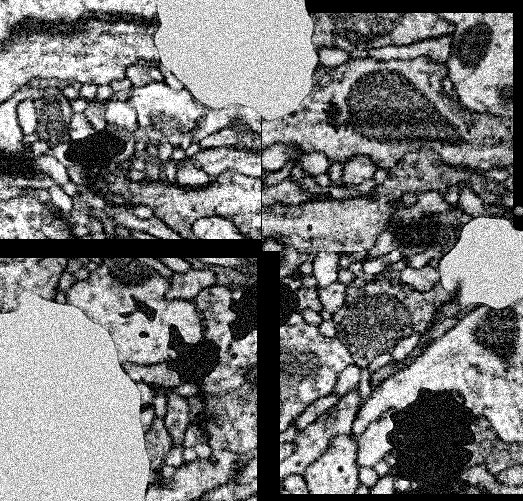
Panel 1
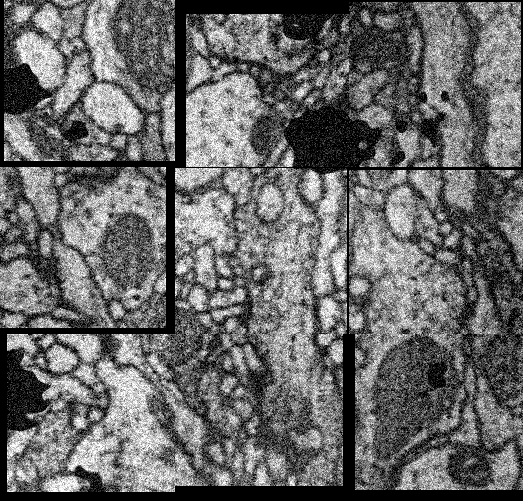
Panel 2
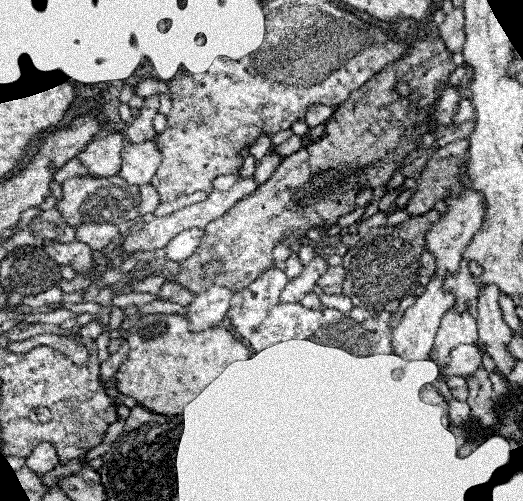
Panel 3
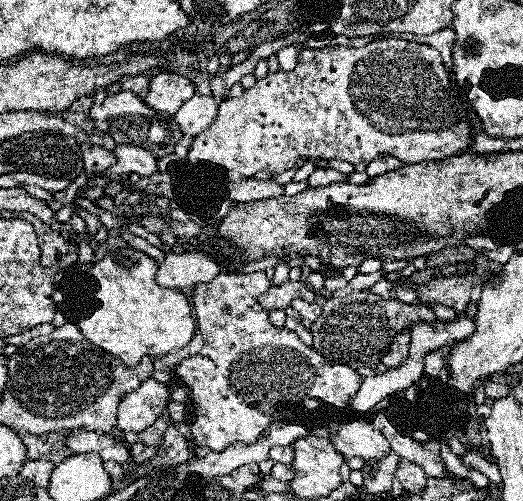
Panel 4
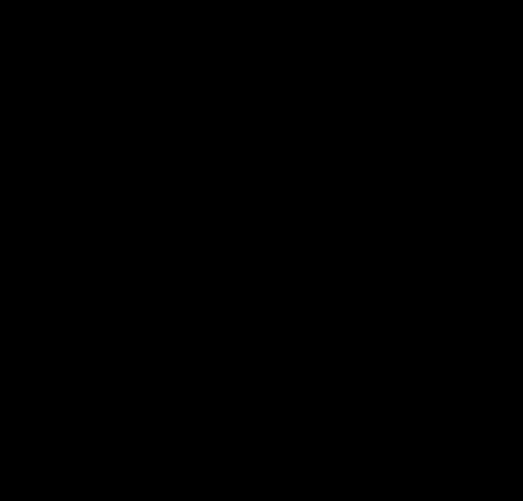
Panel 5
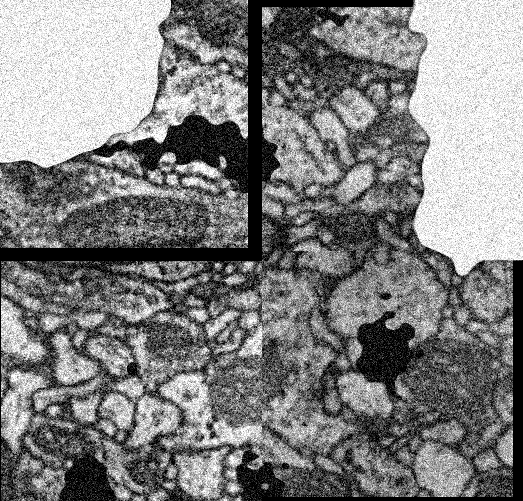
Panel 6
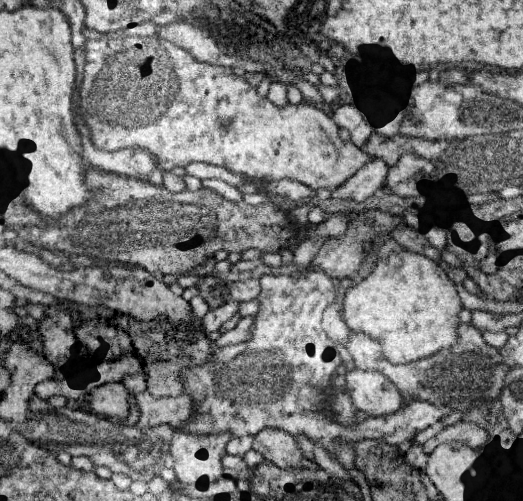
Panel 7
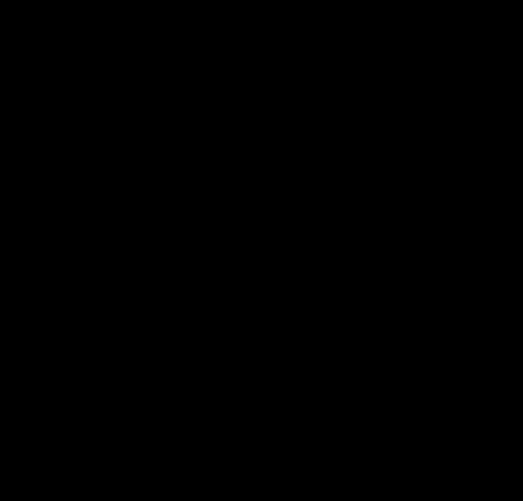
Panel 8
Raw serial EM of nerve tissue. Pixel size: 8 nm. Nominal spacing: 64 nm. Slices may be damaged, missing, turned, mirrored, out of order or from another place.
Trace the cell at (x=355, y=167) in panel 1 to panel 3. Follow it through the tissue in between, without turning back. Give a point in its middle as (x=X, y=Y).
(x=319, y=115)

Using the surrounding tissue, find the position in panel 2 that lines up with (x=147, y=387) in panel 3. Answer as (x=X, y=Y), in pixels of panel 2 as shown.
(x=220, y=94)

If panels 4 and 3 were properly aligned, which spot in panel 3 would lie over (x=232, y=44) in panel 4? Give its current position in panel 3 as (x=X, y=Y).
(x=130, y=88)

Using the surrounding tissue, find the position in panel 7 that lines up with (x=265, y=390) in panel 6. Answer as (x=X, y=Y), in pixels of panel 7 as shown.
(x=276, y=395)

